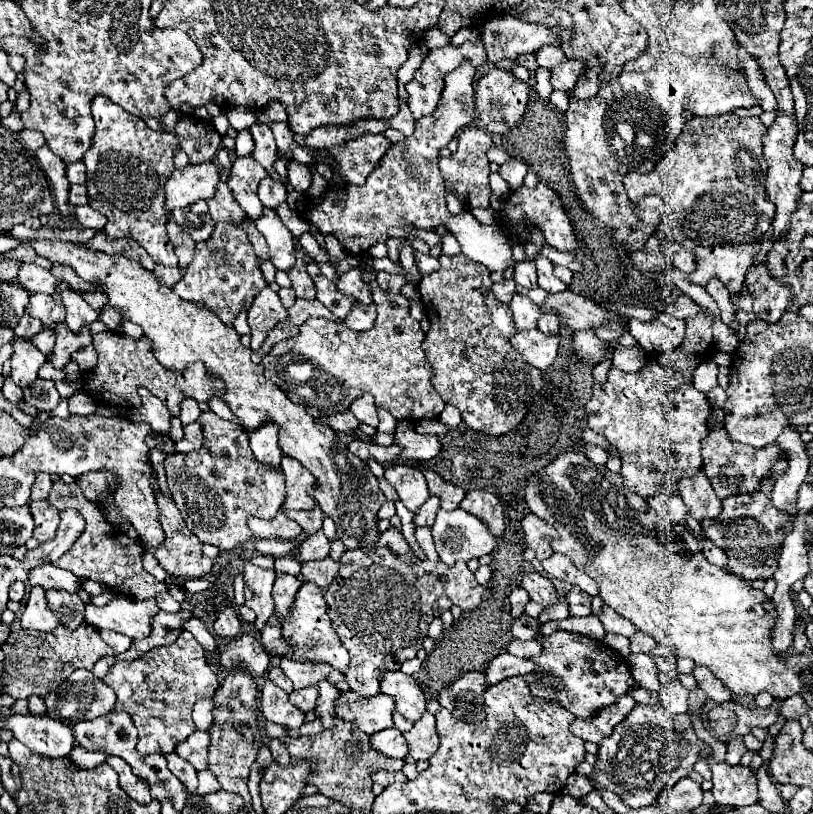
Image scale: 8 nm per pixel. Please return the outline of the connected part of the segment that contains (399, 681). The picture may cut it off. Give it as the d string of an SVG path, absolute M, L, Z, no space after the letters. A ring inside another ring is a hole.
M400 670L384 674L380 690L384 694L390 694L396 702L396 710L412 722L422 718L422 714L426 712L426 698L418 682Z

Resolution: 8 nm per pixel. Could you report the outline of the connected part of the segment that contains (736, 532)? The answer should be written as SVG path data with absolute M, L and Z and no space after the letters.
M780 462L776 466L776 470L772 470L772 480L764 482L764 490L760 490L760 494L744 494L744 496L736 496L736 498L726 498L722 502L722 512L716 518L704 518L702 530L704 534L716 544L720 546L726 556L728 556L728 570L748 582L754 580L766 580L770 578L776 568L778 568L778 556L782 550L782 542L784 542L784 528L782 524L788 520L784 518L782 512L778 512L772 502L770 502L770 492L772 492L772 484L774 478L782 472L786 472L788 462Z

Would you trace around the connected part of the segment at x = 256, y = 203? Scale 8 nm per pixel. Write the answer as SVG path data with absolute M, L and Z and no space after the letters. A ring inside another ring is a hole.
M238 156L232 164L232 176L228 178L228 186L250 220L256 220L260 216L262 202L256 196L256 188L266 176L268 172L252 156Z

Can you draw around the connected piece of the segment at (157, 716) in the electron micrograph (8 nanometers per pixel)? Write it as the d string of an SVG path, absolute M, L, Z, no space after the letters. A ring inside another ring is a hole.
M182 630L170 646L152 648L134 662L116 662L102 680L118 696L114 708L132 716L140 734L140 754L174 752L178 742L198 730L192 722L192 706L202 698L212 698L220 686L216 674L206 664L204 648L188 630Z

